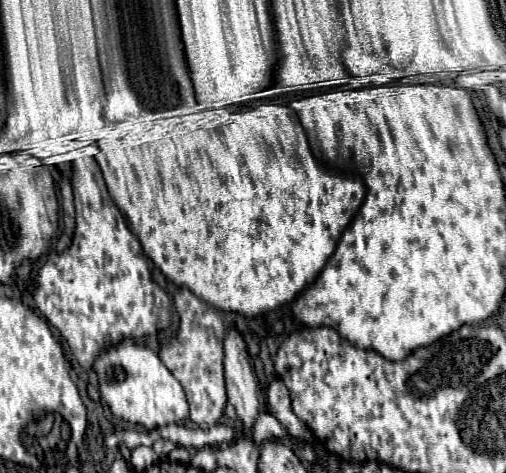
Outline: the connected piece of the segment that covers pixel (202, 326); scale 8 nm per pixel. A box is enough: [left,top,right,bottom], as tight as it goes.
[159,301,225,427]

